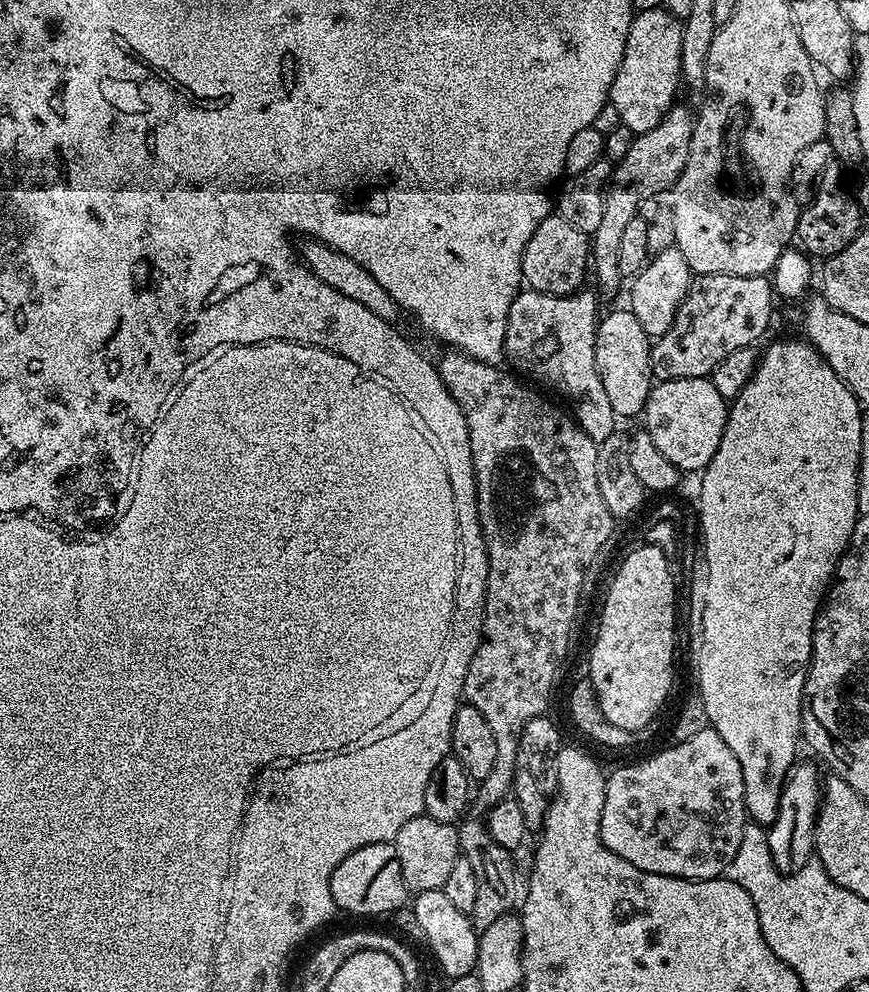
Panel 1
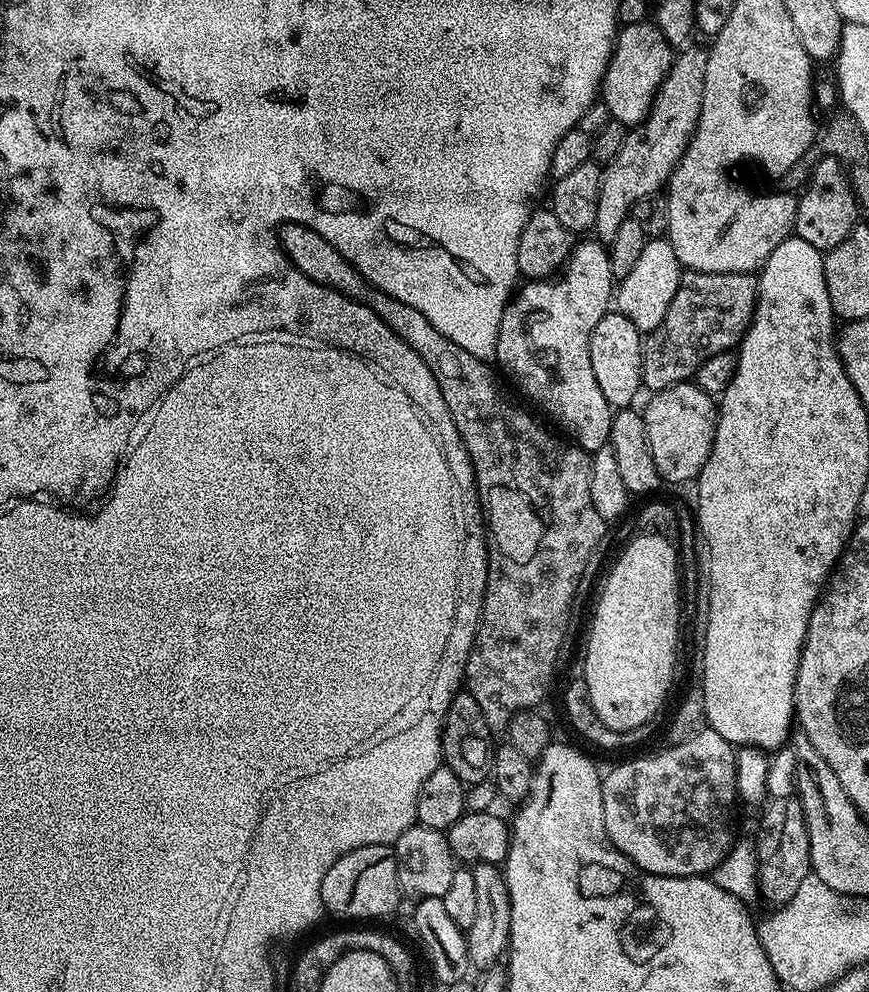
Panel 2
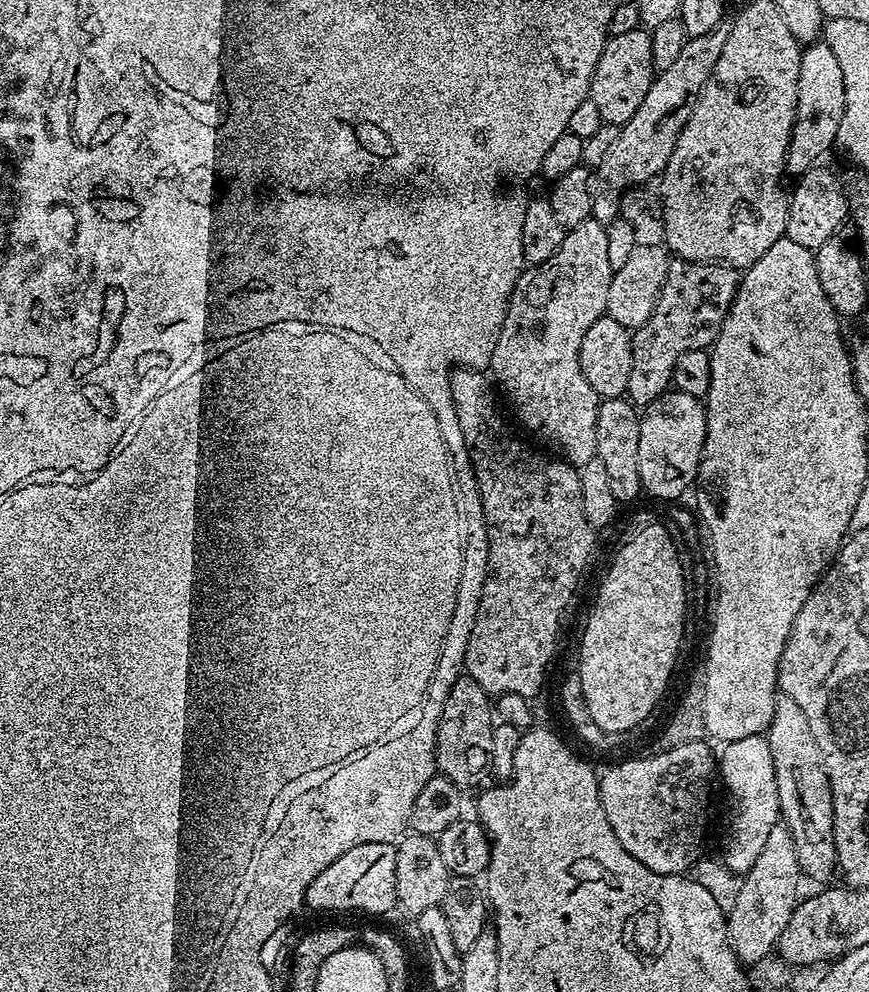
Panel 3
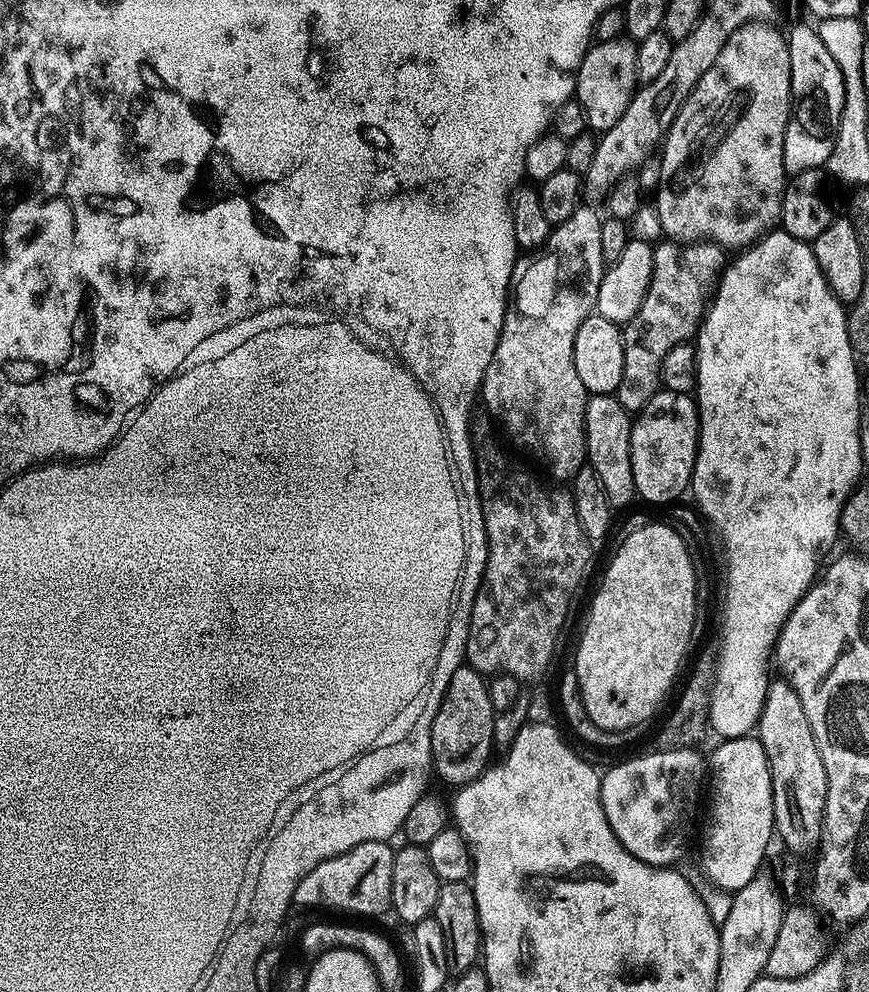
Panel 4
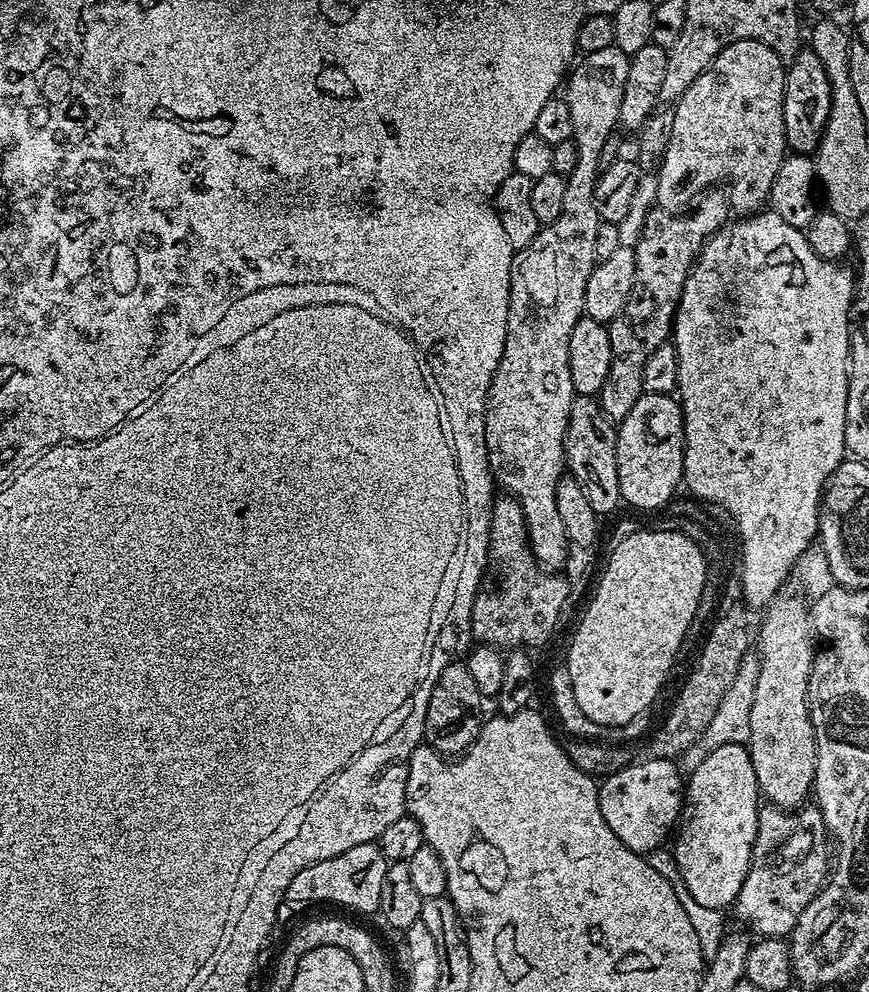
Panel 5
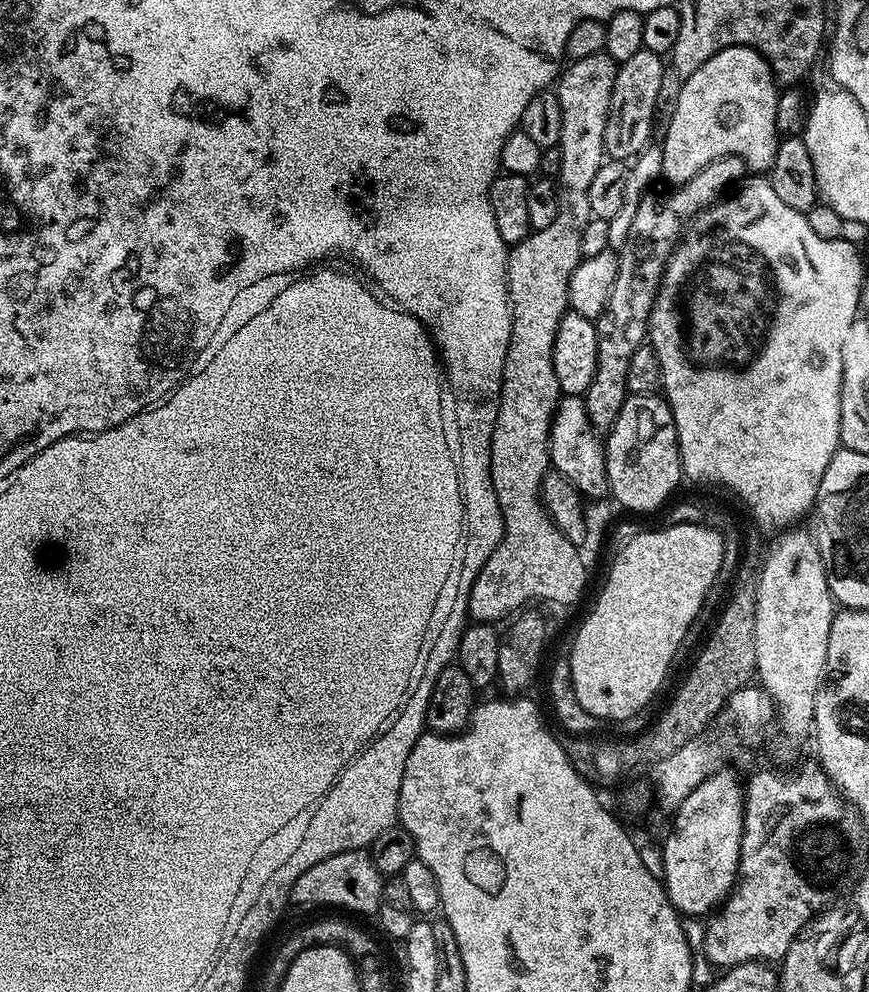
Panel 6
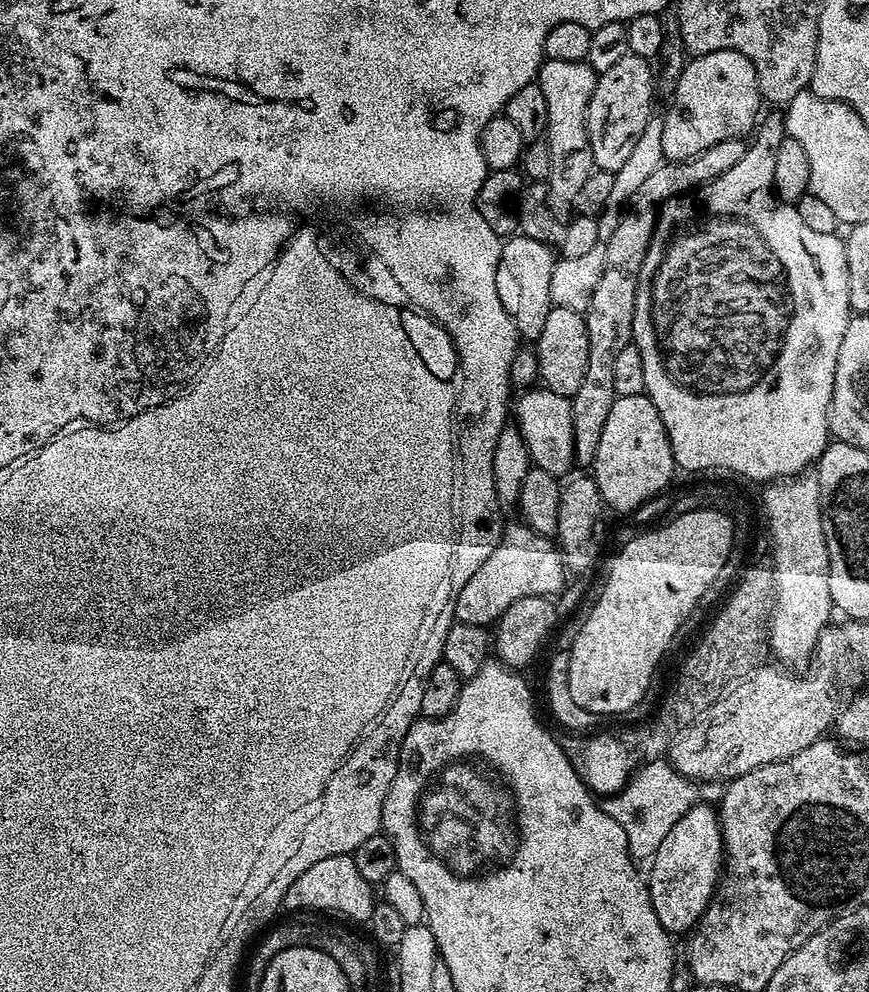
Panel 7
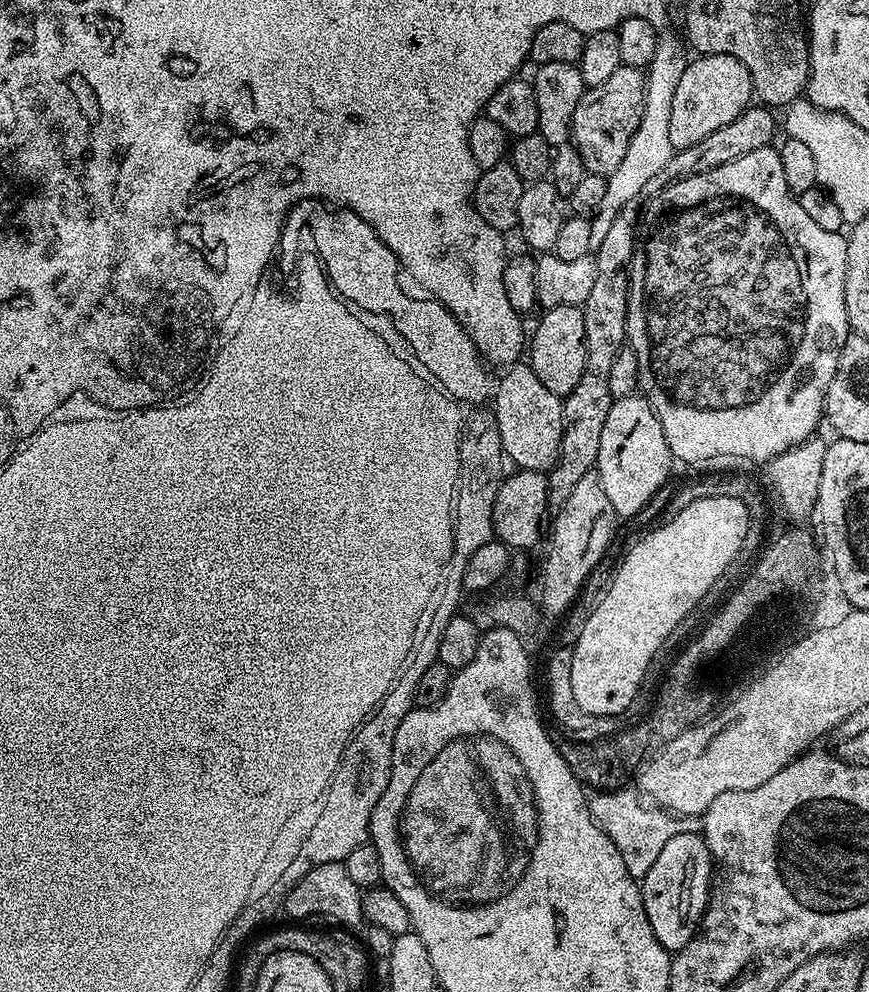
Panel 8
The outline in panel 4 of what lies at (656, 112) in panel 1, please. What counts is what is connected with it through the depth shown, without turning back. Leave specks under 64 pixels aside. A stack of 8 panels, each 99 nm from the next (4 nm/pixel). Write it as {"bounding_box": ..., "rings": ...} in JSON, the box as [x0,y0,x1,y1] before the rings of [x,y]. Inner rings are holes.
{"bounding_box":[574,38,637,134],"rings":[[[627,38],[593,43],[576,71],[574,98],[584,109],[585,125],[596,134],[610,130],[610,126],[626,114],[626,106],[630,106],[637,91],[636,44]]]}

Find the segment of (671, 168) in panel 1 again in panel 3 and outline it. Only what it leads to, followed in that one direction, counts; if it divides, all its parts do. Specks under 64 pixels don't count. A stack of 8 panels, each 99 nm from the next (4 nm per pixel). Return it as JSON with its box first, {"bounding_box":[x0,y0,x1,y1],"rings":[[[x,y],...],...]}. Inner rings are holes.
{"bounding_box":[591,26,728,226],"rings":[[[724,26],[714,29],[710,34],[691,37],[682,46],[676,61],[666,66],[666,70],[656,73],[650,90],[646,90],[646,98],[642,98],[642,106],[634,110],[634,118],[619,125],[620,133],[618,138],[614,138],[614,146],[606,150],[606,158],[602,158],[602,162],[595,165],[591,173],[591,219],[605,226],[617,219],[623,196],[632,189],[639,189],[651,176],[663,173],[670,162],[670,154],[674,154],[678,134],[682,126],[686,126],[700,92],[718,62],[718,54],[722,54],[727,37],[728,28]]]}

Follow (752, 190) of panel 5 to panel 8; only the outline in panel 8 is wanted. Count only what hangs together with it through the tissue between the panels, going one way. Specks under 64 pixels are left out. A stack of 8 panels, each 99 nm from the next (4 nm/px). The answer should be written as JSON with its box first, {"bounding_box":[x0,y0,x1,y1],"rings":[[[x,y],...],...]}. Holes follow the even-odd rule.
{"bounding_box":[670,54,754,150],"rings":[[[700,54],[695,58],[689,59],[685,73],[678,81],[678,90],[674,90],[674,106],[670,110],[670,142],[676,150],[694,146],[702,142],[702,138],[714,134],[714,130],[722,130],[722,126],[734,122],[734,118],[745,112],[754,100],[752,75],[746,70],[746,66],[742,66],[742,62],[738,62],[738,58],[726,54]]]}

